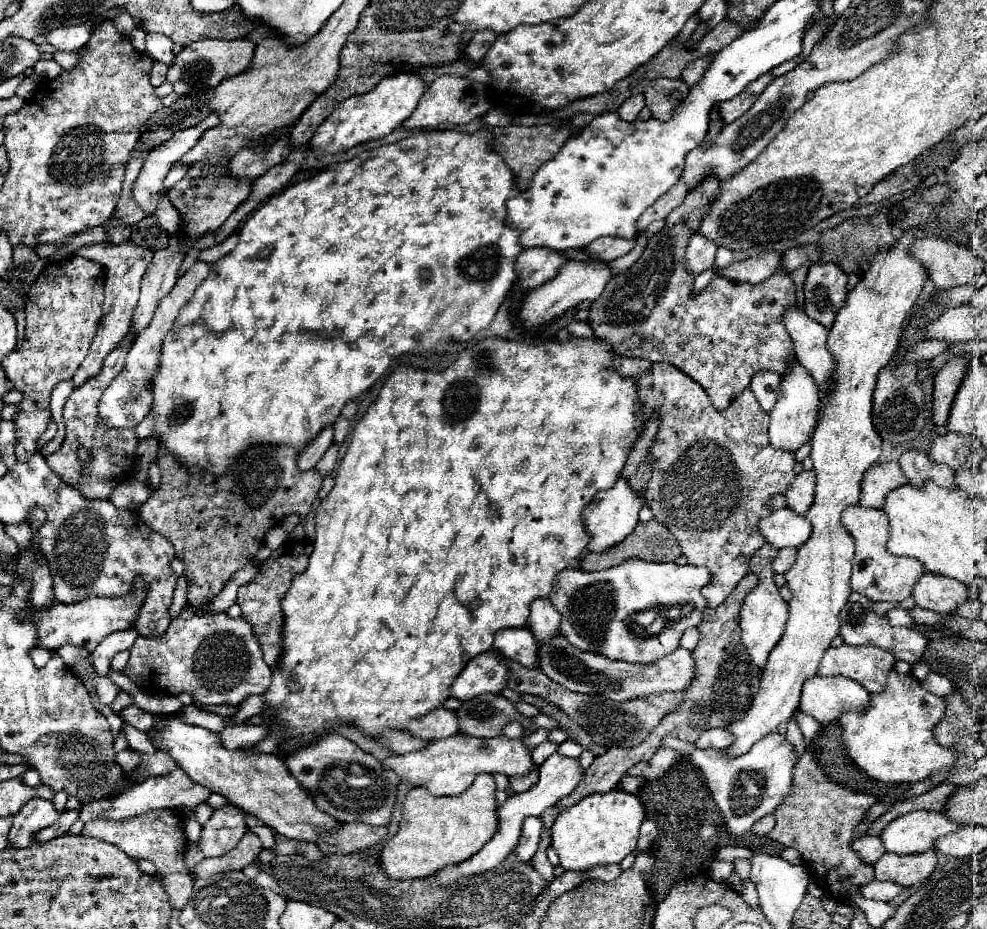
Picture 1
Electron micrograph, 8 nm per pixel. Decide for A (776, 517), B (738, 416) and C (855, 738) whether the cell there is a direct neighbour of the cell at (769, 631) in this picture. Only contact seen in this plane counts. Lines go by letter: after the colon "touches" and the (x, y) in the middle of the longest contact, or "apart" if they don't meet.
A: touches (772, 546)
B: touches (752, 556)
C: apart

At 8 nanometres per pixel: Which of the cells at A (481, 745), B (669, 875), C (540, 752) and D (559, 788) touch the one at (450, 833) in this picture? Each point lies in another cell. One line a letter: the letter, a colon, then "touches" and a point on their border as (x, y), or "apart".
A: touches (450, 794)
B: apart
C: apart
D: touches (479, 849)

